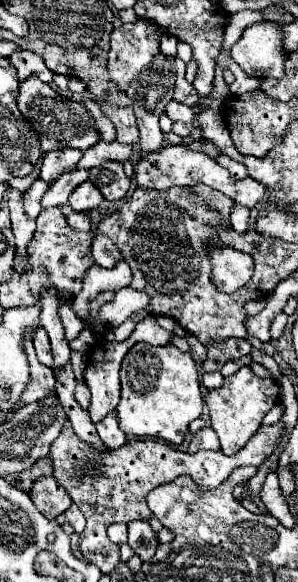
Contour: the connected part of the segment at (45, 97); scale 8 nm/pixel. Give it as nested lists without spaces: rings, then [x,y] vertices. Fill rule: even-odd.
[[[29,76],[25,82],[21,82],[17,106],[23,112],[23,116],[29,118],[35,130],[39,132],[43,152],[61,150],[61,148],[87,150],[95,142],[99,142],[99,136],[95,132],[95,122],[91,122],[91,116],[87,114],[84,104],[59,96],[49,84],[43,84],[37,76]]]

